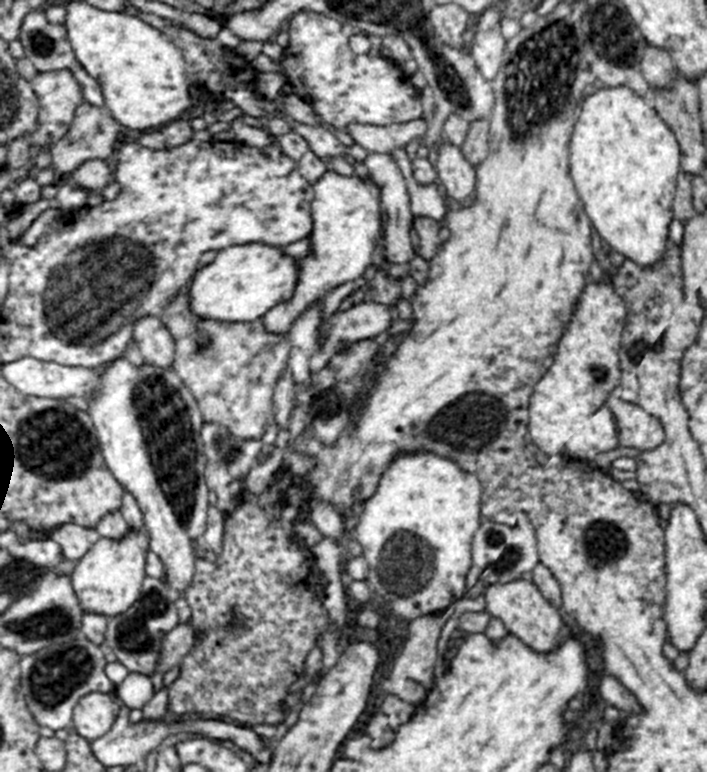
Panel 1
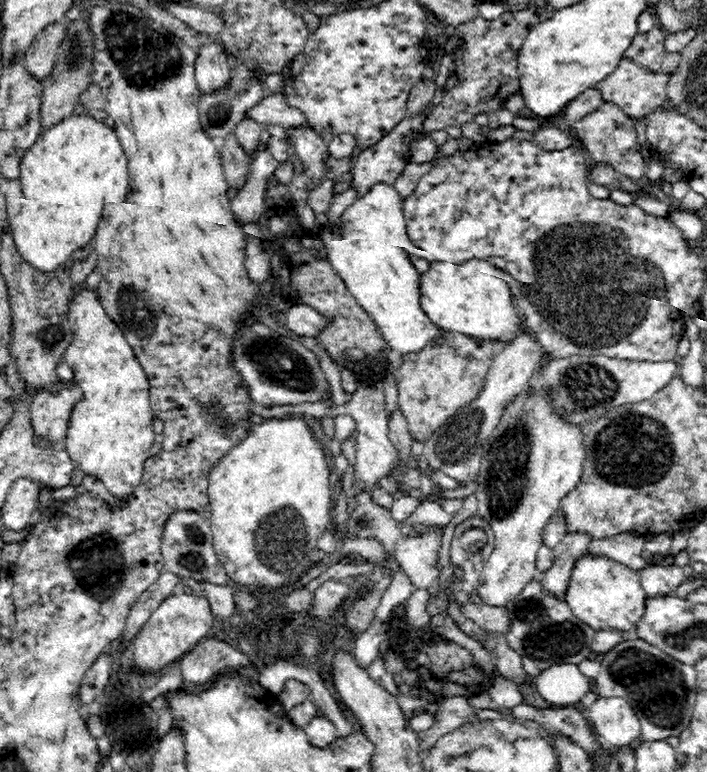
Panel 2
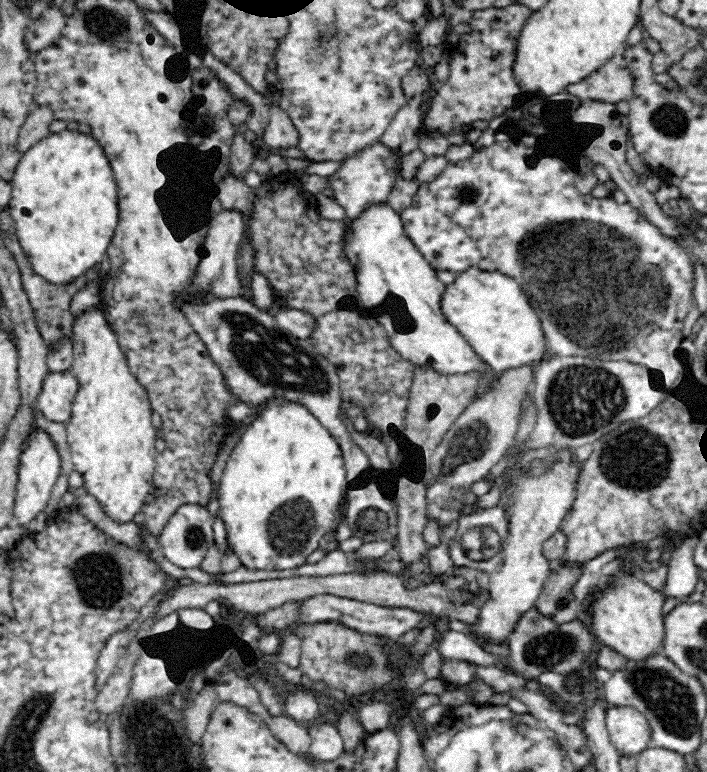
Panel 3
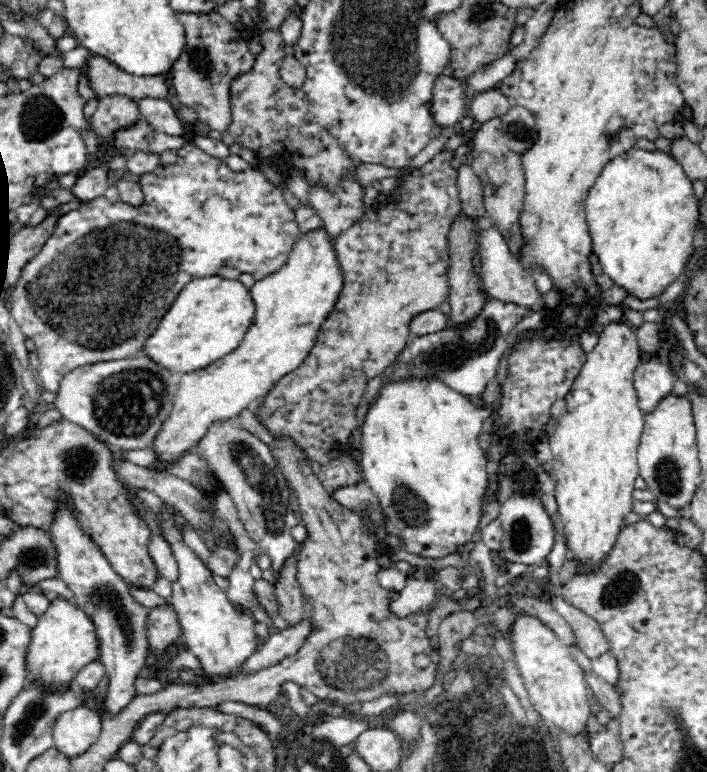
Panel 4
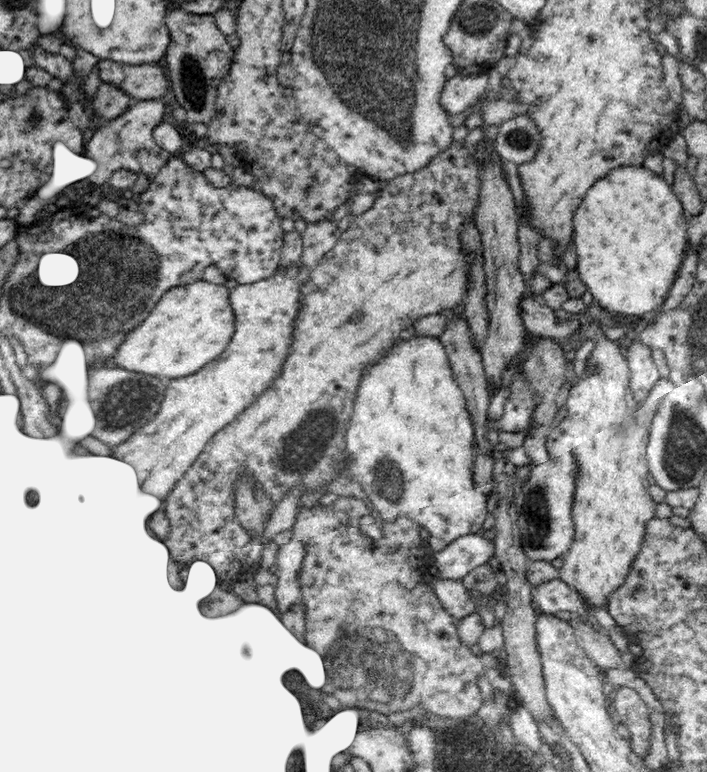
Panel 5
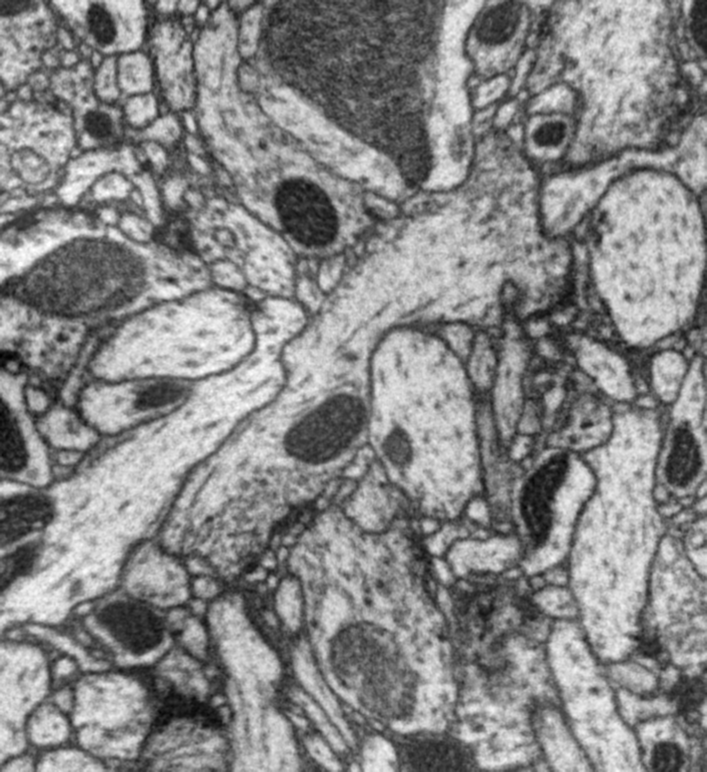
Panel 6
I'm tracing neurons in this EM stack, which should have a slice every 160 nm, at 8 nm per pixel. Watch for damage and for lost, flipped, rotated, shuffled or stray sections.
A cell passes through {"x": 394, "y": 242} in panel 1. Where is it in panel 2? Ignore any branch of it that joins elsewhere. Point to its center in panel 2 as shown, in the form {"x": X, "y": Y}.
{"x": 312, "y": 149}

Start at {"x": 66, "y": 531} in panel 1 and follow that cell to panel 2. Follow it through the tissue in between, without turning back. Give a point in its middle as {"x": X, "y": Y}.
{"x": 627, "y": 547}

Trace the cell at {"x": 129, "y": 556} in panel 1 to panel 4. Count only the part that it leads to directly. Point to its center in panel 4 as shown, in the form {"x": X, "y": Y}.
{"x": 64, "y": 641}

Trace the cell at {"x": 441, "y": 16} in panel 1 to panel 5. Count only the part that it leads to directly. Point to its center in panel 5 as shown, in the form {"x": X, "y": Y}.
{"x": 478, "y": 34}

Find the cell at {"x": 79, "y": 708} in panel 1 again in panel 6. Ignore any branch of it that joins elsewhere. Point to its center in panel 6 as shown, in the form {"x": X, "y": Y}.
{"x": 48, "y": 727}

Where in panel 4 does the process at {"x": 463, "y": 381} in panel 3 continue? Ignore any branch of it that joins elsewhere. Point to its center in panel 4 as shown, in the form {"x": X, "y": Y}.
{"x": 358, "y": 650}

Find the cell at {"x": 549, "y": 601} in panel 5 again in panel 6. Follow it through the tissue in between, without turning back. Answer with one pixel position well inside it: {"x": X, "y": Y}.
{"x": 556, "y": 602}

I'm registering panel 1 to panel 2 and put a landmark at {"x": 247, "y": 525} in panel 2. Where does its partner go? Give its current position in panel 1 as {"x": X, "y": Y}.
{"x": 439, "y": 532}

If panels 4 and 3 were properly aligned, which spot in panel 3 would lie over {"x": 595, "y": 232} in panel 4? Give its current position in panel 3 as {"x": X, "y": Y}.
{"x": 111, "y": 232}

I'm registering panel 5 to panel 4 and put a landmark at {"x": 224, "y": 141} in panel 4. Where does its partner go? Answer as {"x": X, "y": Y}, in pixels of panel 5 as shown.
{"x": 213, "y": 145}

